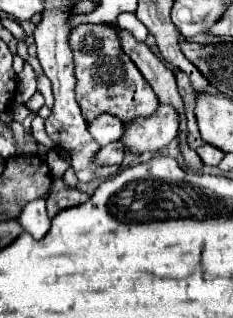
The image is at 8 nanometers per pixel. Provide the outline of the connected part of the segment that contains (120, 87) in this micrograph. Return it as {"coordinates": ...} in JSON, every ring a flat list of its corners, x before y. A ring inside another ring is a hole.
{"coordinates":[[79,25,69,35,69,47,75,59,75,77,77,77,77,101,87,121,93,121,101,113,113,113,123,123,135,117,153,115,159,101,153,87,145,81,141,71,135,67,129,55,121,49,121,39,117,29,111,25]]}

